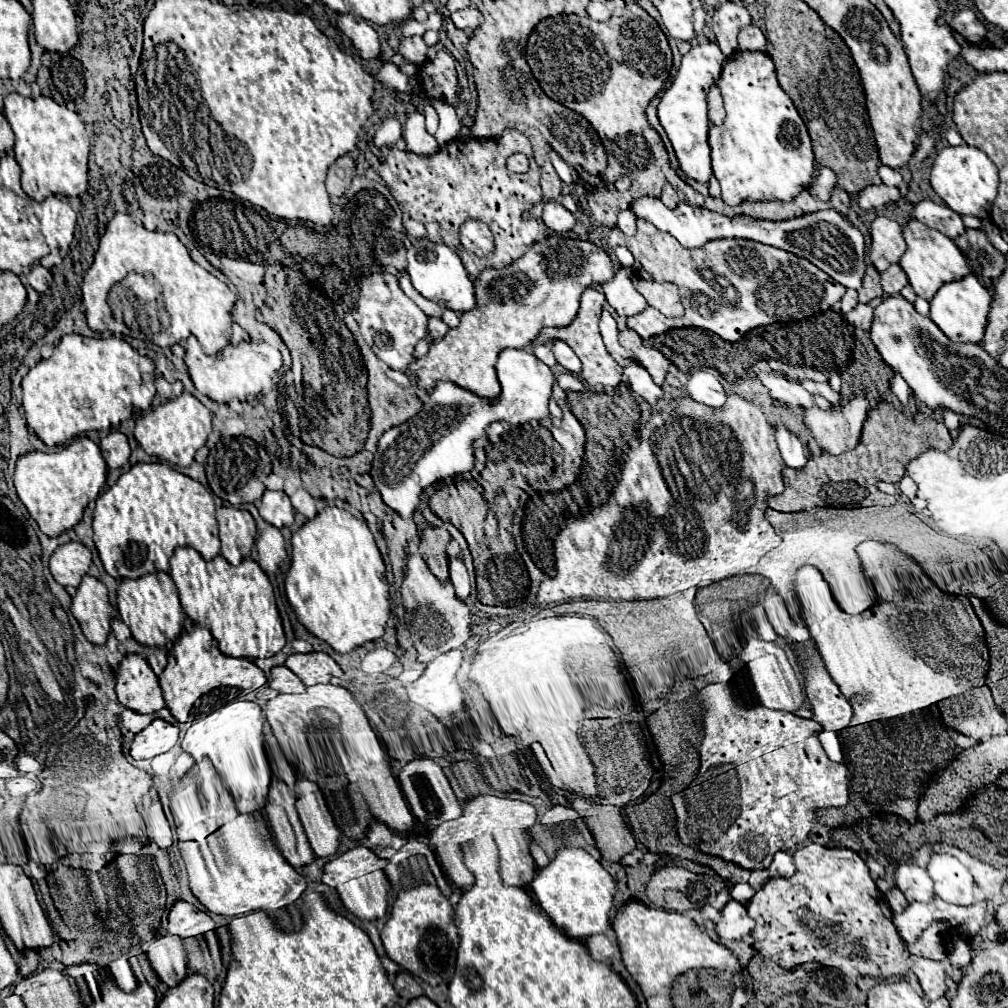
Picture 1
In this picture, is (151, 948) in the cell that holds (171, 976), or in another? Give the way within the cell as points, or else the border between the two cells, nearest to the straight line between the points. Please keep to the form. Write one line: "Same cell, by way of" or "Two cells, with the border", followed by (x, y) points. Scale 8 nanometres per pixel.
Same cell, by way of (166, 962)

